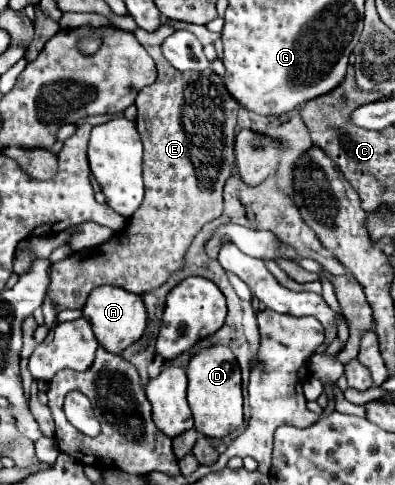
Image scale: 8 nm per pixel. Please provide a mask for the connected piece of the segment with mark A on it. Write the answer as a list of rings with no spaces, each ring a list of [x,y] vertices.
[[[119,286],[95,288],[83,306],[83,316],[91,322],[91,328],[95,332],[95,338],[99,340],[99,344],[113,354],[121,354],[129,344],[137,342],[149,322],[149,314],[143,304],[143,298],[139,294],[123,290]]]

